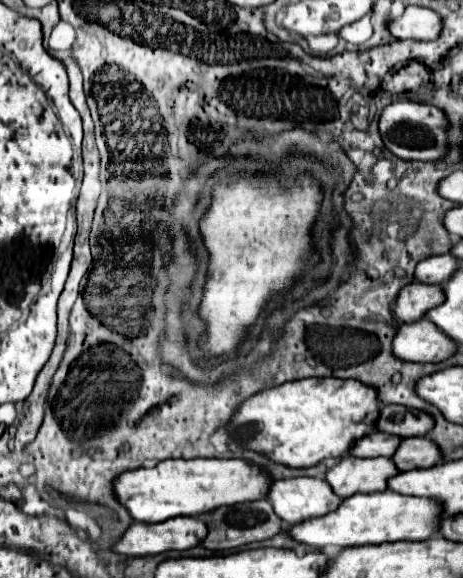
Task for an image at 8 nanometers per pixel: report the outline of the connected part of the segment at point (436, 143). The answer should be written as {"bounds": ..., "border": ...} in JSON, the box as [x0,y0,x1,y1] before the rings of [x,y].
{"bounds":[379,100,447,160],"border":[[[395,100],[387,104],[379,116],[379,134],[385,148],[403,160],[439,160],[447,152],[445,114],[429,104],[411,100]]]}

